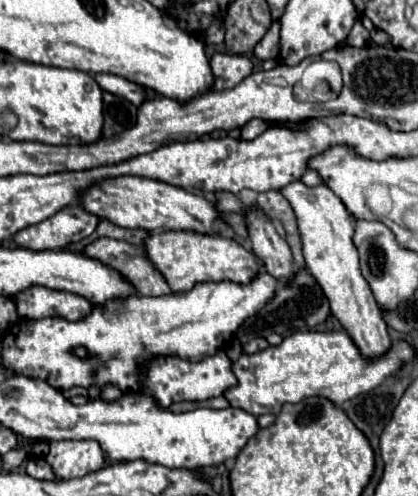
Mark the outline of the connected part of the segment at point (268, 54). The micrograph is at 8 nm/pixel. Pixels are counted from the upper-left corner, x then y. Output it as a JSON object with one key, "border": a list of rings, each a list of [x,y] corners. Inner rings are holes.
{"border":[[[277,21],[271,25],[271,29],[265,33],[265,37],[257,43],[255,57],[261,61],[279,57],[279,25],[277,25]]]}

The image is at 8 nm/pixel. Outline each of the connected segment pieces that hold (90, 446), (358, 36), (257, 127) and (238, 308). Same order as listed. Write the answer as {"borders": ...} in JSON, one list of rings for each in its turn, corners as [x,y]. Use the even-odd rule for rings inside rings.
{"borders":[[[[51,441],[47,463],[53,467],[57,479],[75,479],[99,471],[105,455],[97,441]]],[[[357,19],[357,23],[353,25],[353,29],[351,29],[351,33],[349,33],[349,37],[347,37],[347,45],[351,45],[351,47],[357,47],[357,49],[361,49],[365,43],[369,43],[371,41],[371,37],[369,37],[369,31],[361,25],[361,21]]],[[[251,119],[251,121],[241,129],[241,139],[253,141],[253,139],[259,137],[259,133],[263,133],[267,127],[269,127],[267,121],[263,121],[263,119]]],[[[259,273],[257,279],[253,279],[249,285],[237,285],[231,281],[223,283],[199,283],[187,293],[175,293],[175,295],[163,295],[163,297],[129,297],[123,301],[109,301],[105,307],[93,307],[93,313],[83,321],[65,321],[65,319],[23,319],[19,321],[11,333],[15,335],[15,343],[5,343],[3,333],[3,365],[13,367],[19,375],[35,377],[45,383],[49,383],[55,389],[71,389],[71,387],[85,387],[91,385],[117,385],[125,393],[133,393],[139,389],[143,371],[137,367],[139,361],[149,359],[153,355],[179,355],[189,361],[199,361],[205,355],[215,353],[217,349],[225,347],[233,333],[239,329],[239,325],[255,315],[271,297],[275,295],[277,281],[269,273]],[[75,345],[87,347],[89,359],[79,359],[71,353]]]]}

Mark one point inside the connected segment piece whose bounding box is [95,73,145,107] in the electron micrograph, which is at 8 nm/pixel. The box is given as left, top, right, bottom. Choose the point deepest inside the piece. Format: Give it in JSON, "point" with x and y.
{"point":[114,84]}

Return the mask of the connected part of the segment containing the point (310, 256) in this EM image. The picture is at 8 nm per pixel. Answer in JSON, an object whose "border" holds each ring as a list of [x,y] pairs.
{"border":[[[293,181],[291,185],[281,189],[281,195],[291,203],[297,215],[307,271],[315,277],[315,281],[319,281],[325,297],[329,299],[333,315],[341,321],[341,325],[347,329],[365,357],[383,355],[391,347],[391,337],[381,317],[381,309],[371,293],[371,287],[359,271],[359,255],[353,245],[351,213],[345,209],[341,199],[323,183],[317,187],[307,187],[301,181]]]}

